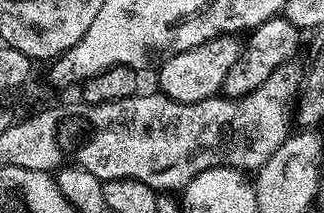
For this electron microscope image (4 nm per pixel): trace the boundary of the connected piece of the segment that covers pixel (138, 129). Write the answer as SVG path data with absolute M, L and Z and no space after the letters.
M290 63L267 75L267 79L246 97L208 97L199 103L172 101L160 91L138 92L136 96L98 105L77 103L69 109L69 133L77 146L73 149L72 160L81 168L91 171L103 181L111 179L139 179L147 187L158 191L184 190L189 180L208 169L228 167L242 171L256 171L279 151L279 147L290 134L289 121L291 105L288 103L298 94L303 73Z

